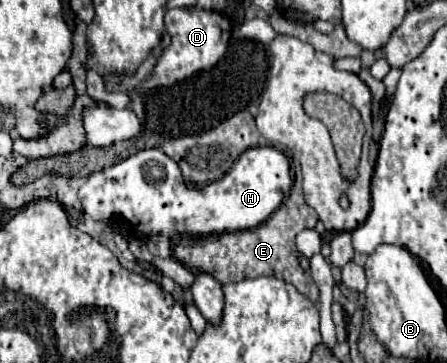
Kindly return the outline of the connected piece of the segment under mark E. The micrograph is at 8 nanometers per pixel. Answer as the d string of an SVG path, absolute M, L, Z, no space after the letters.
M296 173L294 187L290 197L284 199L282 207L276 209L262 225L246 231L234 231L234 233L222 233L218 239L210 241L198 241L194 245L178 245L174 249L174 257L184 263L190 269L198 269L198 273L210 273L212 277L218 277L222 283L232 283L232 281L242 281L242 279L252 279L252 277L262 277L262 275L274 275L278 279L284 279L292 283L302 295L306 295L310 301L318 301L318 287L312 281L310 273L304 271L300 265L300 253L294 247L294 237L302 229L312 229L318 221L318 215L310 205L306 205L302 197L302 183L300 175Z

